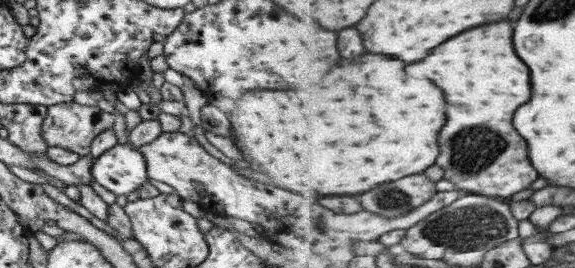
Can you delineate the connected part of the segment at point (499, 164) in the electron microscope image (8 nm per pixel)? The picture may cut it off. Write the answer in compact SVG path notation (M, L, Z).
M510 22L474 28L472 32L464 32L464 36L456 36L456 40L448 40L448 44L436 48L436 52L432 52L428 60L408 66L408 72L412 72L414 76L436 80L436 84L440 84L440 88L448 92L448 112L452 112L452 116L448 116L448 128L444 128L444 136L440 136L442 154L438 160L438 166L442 166L446 172L444 178L456 184L456 188L460 190L482 196L500 196L506 200L530 188L540 178L530 162L528 142L516 132L512 124L516 110L532 98L530 68L516 54L512 36L514 28Z

